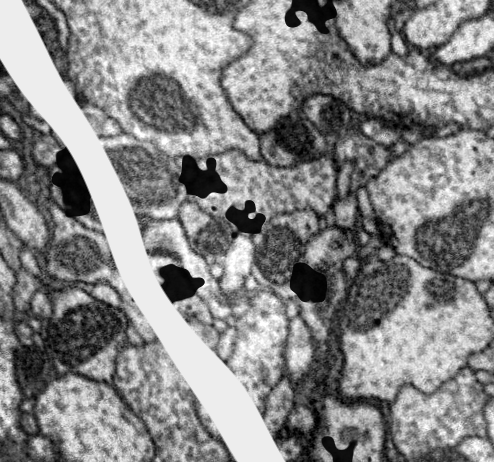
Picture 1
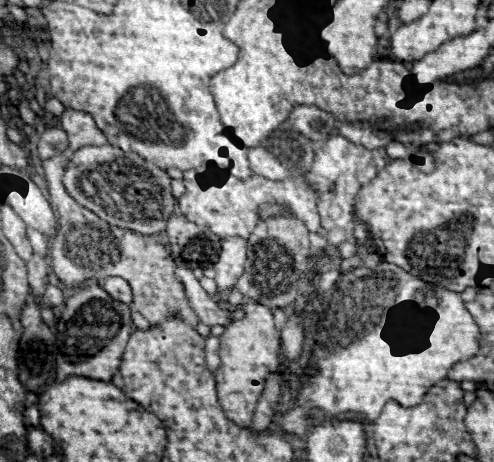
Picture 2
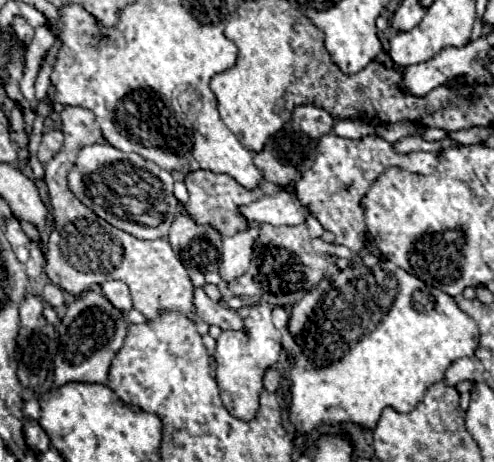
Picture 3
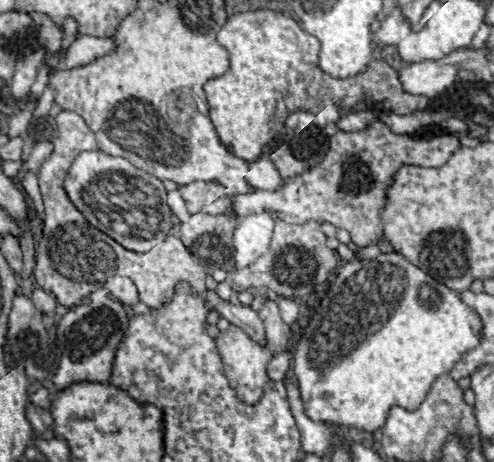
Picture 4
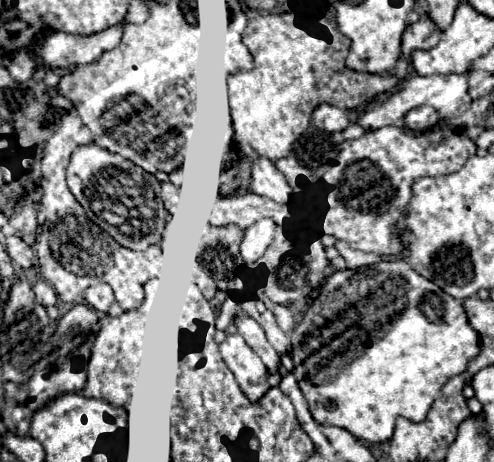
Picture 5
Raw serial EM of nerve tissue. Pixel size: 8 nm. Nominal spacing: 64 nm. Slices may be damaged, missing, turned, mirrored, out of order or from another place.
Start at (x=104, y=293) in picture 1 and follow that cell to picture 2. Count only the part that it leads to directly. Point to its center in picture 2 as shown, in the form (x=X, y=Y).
(x=118, y=289)

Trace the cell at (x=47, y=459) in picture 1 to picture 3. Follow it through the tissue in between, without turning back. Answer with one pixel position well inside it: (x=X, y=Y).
(x=38, y=440)

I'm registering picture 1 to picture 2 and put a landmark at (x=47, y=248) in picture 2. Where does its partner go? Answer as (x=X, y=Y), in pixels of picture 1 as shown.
(x=33, y=258)

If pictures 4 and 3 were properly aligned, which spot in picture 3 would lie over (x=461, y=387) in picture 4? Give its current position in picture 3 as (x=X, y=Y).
(x=453, y=394)

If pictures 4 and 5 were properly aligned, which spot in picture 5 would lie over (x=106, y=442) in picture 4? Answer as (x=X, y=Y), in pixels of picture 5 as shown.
(x=82, y=447)

